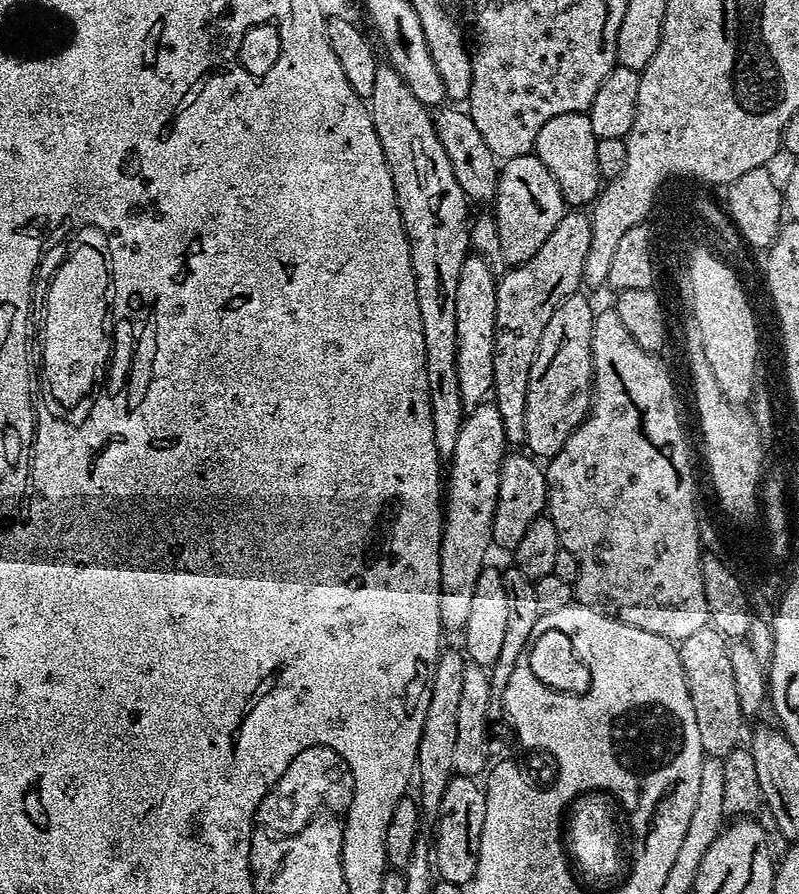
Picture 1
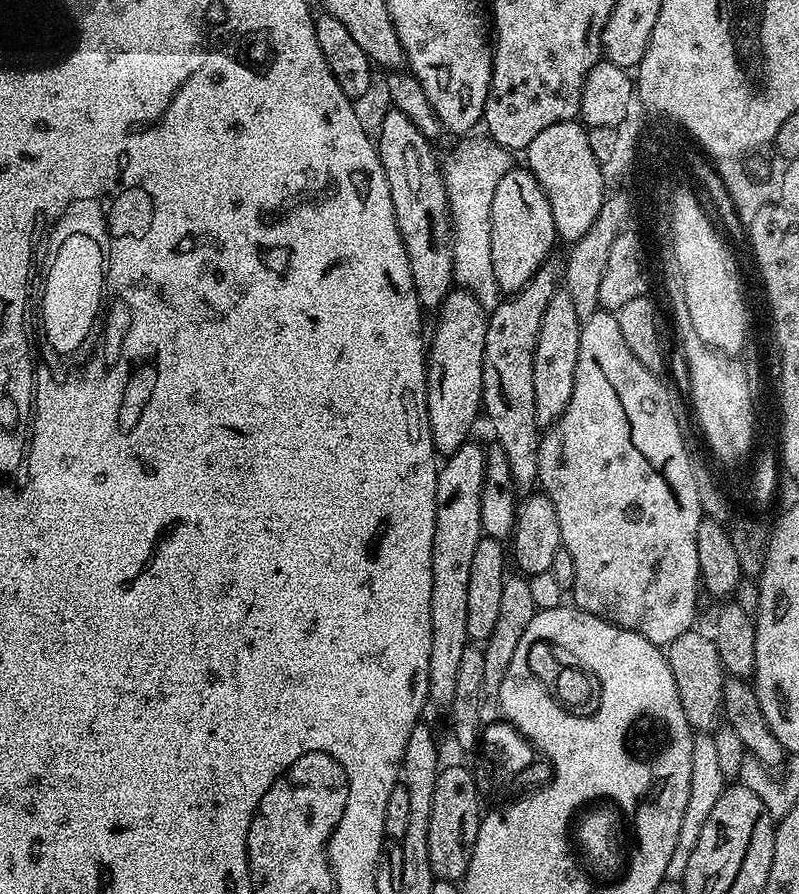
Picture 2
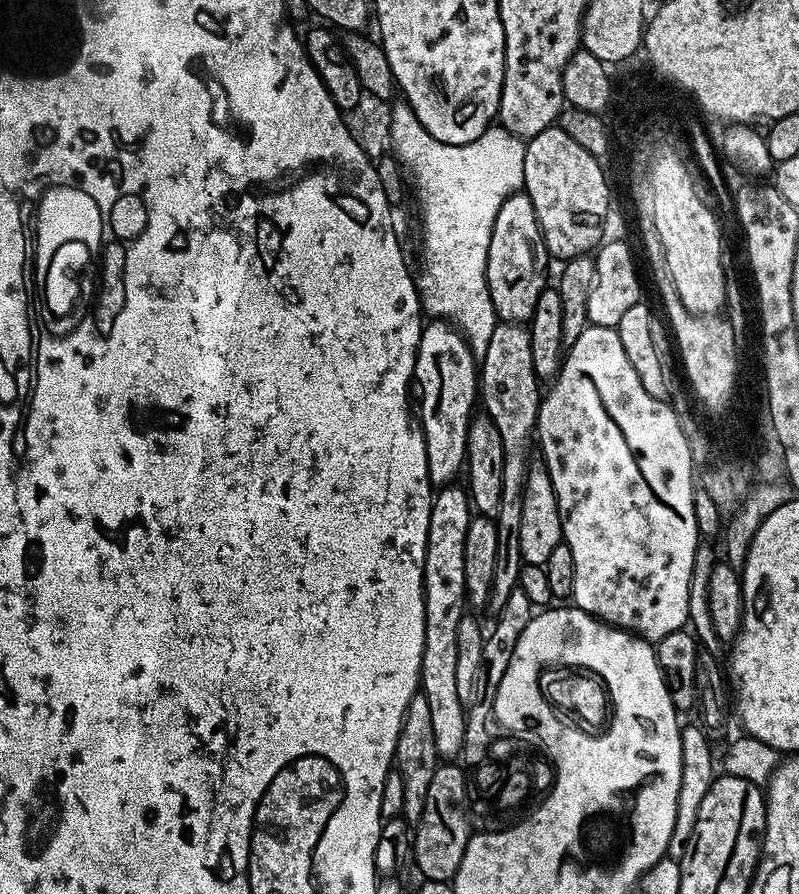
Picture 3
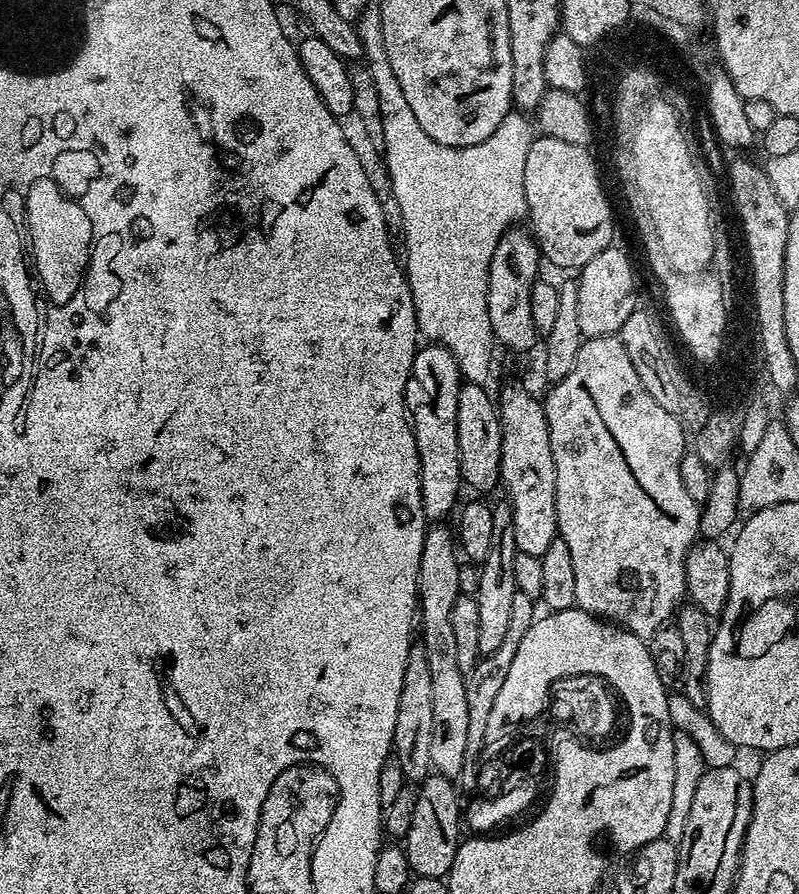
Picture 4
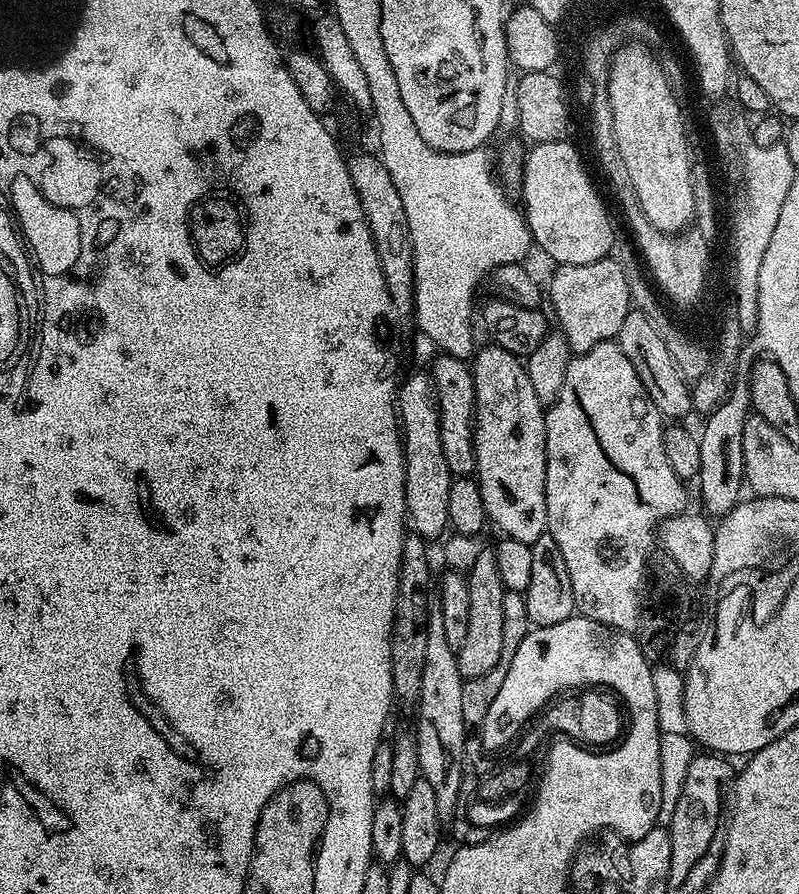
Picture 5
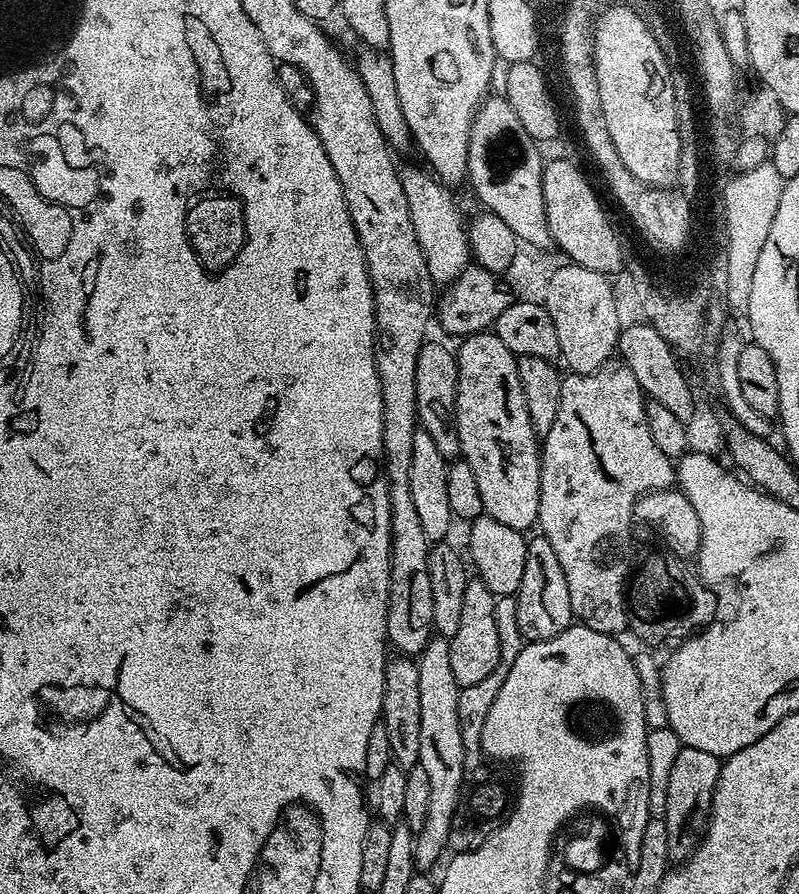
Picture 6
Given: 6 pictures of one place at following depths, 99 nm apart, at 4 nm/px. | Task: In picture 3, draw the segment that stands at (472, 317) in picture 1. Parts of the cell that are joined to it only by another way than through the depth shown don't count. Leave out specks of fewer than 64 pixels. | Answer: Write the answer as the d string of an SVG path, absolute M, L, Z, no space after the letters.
M432 318L427 321L421 327L420 330L420 345L418 346L418 354L416 355L416 374L414 377L415 387L420 387L420 404L418 400L418 419L420 422L420 429L424 432L426 438L426 462L428 463L428 477L432 480L433 485L436 486L448 486L453 483L452 480L456 475L461 475L462 469L466 464L466 457L468 455L468 425L474 415L474 409L478 404L478 360L477 357L473 356L472 348L464 340L464 335L458 331L454 325L449 324L448 321L439 318Z

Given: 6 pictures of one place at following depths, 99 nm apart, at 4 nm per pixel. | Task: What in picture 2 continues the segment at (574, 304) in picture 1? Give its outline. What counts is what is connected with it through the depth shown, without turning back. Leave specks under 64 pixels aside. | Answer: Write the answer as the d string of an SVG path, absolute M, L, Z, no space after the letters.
M558 290L554 298L546 302L546 314L542 314L542 326L538 330L534 354L534 406L536 422L541 426L555 424L570 402L570 394L574 390L574 366L578 362L581 323L568 292Z

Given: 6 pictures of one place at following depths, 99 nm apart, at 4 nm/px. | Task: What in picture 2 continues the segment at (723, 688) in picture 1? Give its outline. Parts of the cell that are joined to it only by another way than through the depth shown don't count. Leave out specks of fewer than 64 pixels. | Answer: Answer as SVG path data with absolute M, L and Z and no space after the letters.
M693 628L686 634L680 634L666 646L665 656L671 673L674 674L675 686L679 692L679 702L687 722L698 732L713 729L722 714L723 684L725 673L718 658L718 650L713 637L708 637Z

